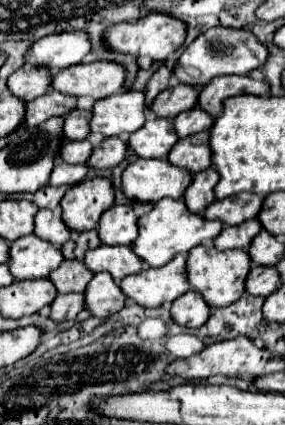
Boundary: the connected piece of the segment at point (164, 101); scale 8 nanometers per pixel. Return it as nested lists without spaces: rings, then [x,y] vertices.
[[[175,85],[157,95],[149,105],[149,111],[163,119],[173,119],[181,111],[189,111],[197,105],[197,89],[191,85]]]

